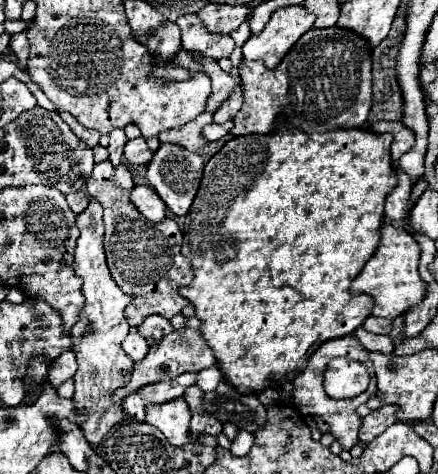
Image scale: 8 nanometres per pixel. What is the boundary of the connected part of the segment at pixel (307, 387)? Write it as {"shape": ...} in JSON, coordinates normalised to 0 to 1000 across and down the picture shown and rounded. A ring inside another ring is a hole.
{"shape":[[[788,707],[788,711],[769,711],[769,715],[751,715],[742,724],[733,724],[733,732],[705,753],[701,762],[701,774],[674,795],[669,804],[669,842],[683,859],[683,867],[692,876],[724,876],[733,888],[728,888],[728,909],[742,914],[760,914],[765,926],[779,930],[783,947],[801,947],[811,935],[815,935],[815,909],[824,901],[824,880],[811,871],[811,859],[833,850],[852,829],[861,825],[861,812],[856,812],[856,783],[852,783],[852,770],[838,753],[838,741],[829,736],[829,728],[815,719],[811,707]],[[760,753],[792,753],[792,757],[806,757],[806,762],[820,762],[838,774],[842,791],[847,791],[847,808],[838,816],[838,825],[829,825],[824,833],[815,838],[801,838],[801,842],[760,842],[742,829],[737,821],[737,787],[742,787],[742,774],[747,766],[760,757]]]}

